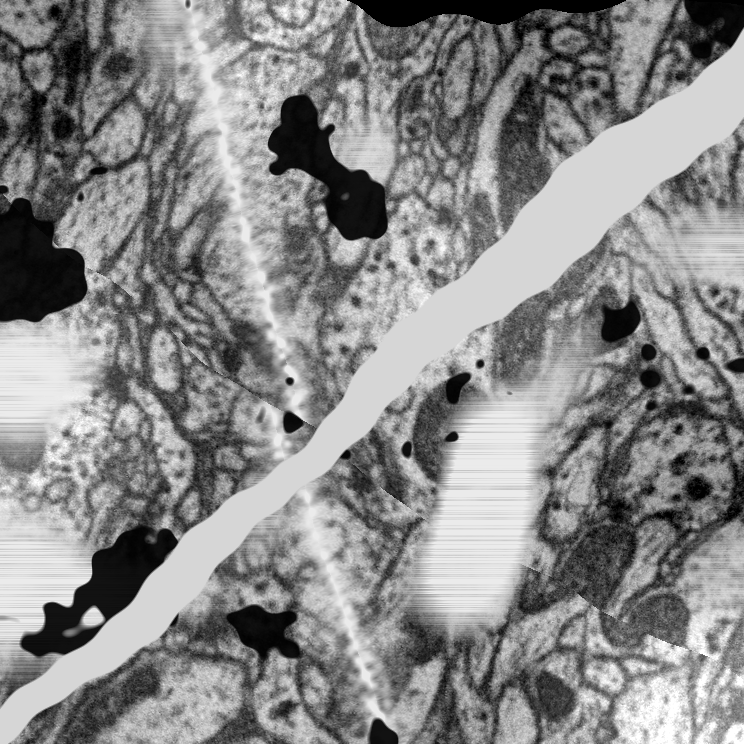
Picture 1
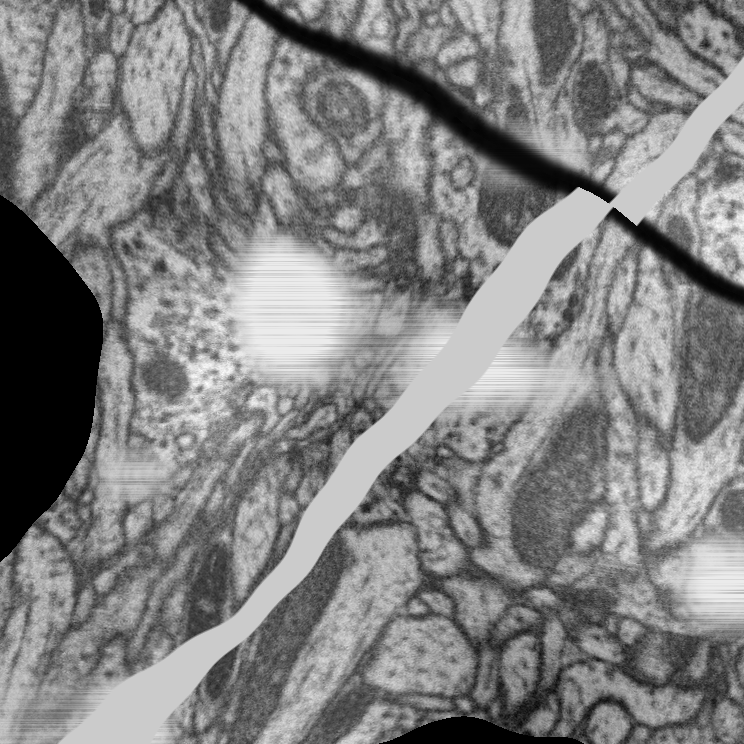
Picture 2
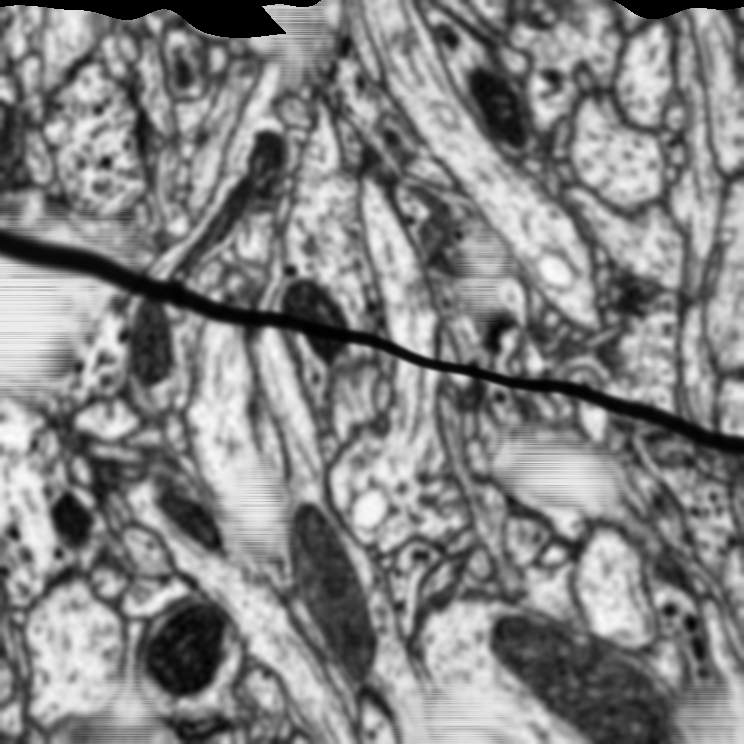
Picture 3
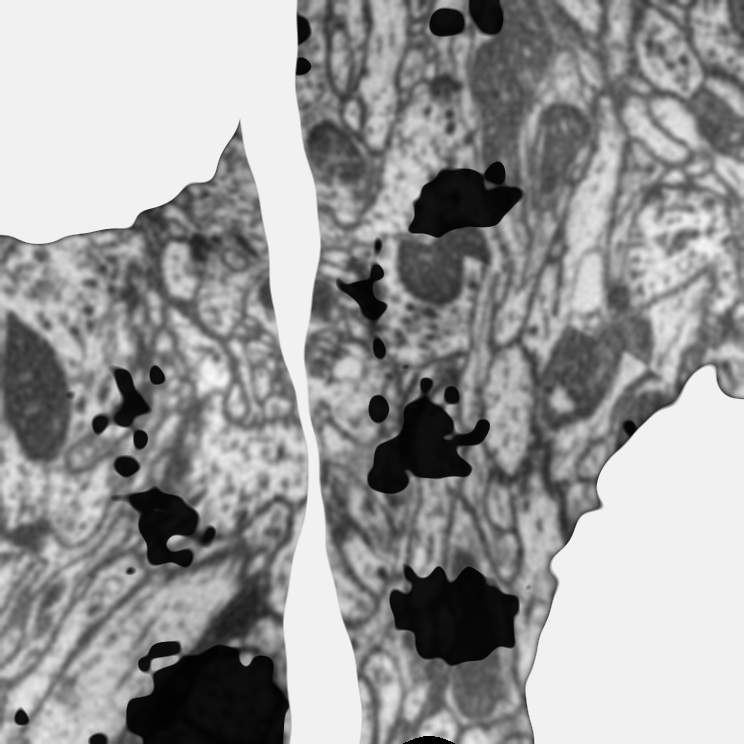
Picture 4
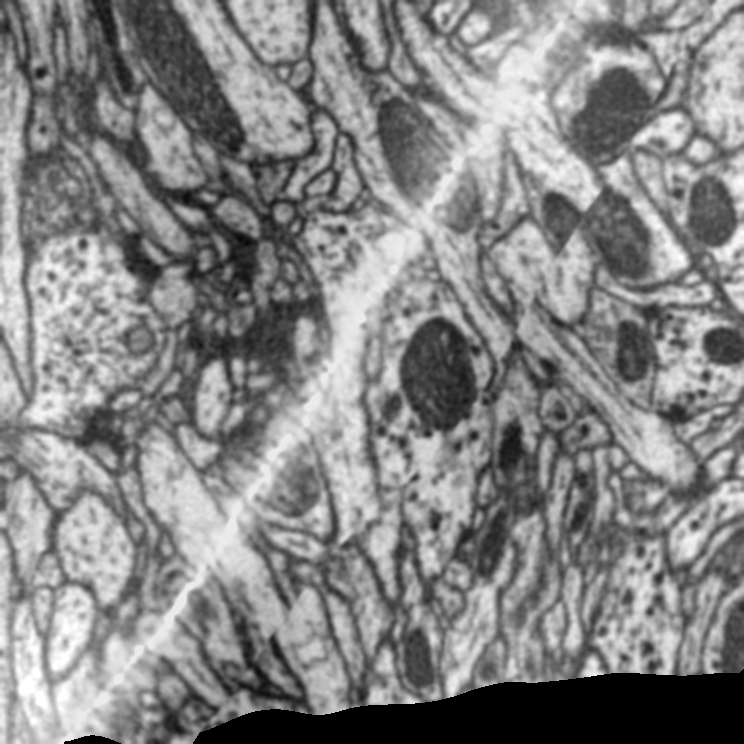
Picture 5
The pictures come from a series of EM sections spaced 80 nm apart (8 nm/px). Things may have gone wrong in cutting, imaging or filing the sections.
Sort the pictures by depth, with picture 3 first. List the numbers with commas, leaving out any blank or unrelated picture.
3, 5, 2, 1, 4

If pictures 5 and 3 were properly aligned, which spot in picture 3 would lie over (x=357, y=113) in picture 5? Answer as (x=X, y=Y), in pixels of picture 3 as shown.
(x=389, y=671)

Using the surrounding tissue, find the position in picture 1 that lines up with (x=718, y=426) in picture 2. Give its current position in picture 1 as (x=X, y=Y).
(x=545, y=611)

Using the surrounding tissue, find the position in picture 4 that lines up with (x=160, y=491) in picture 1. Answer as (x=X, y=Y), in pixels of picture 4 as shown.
(x=201, y=400)

